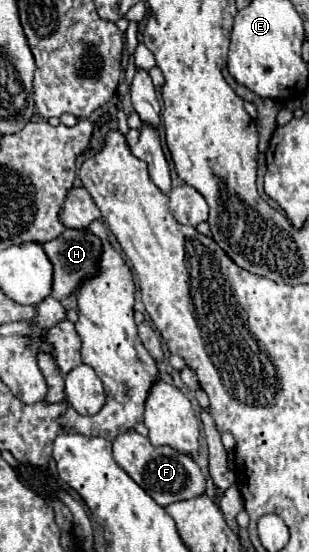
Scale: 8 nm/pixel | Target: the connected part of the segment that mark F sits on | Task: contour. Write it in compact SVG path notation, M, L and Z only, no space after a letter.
M135 430L121 434L113 442L113 458L159 506L197 498L205 492L205 478L189 454L177 452L171 446L153 446L149 438L137 434Z

